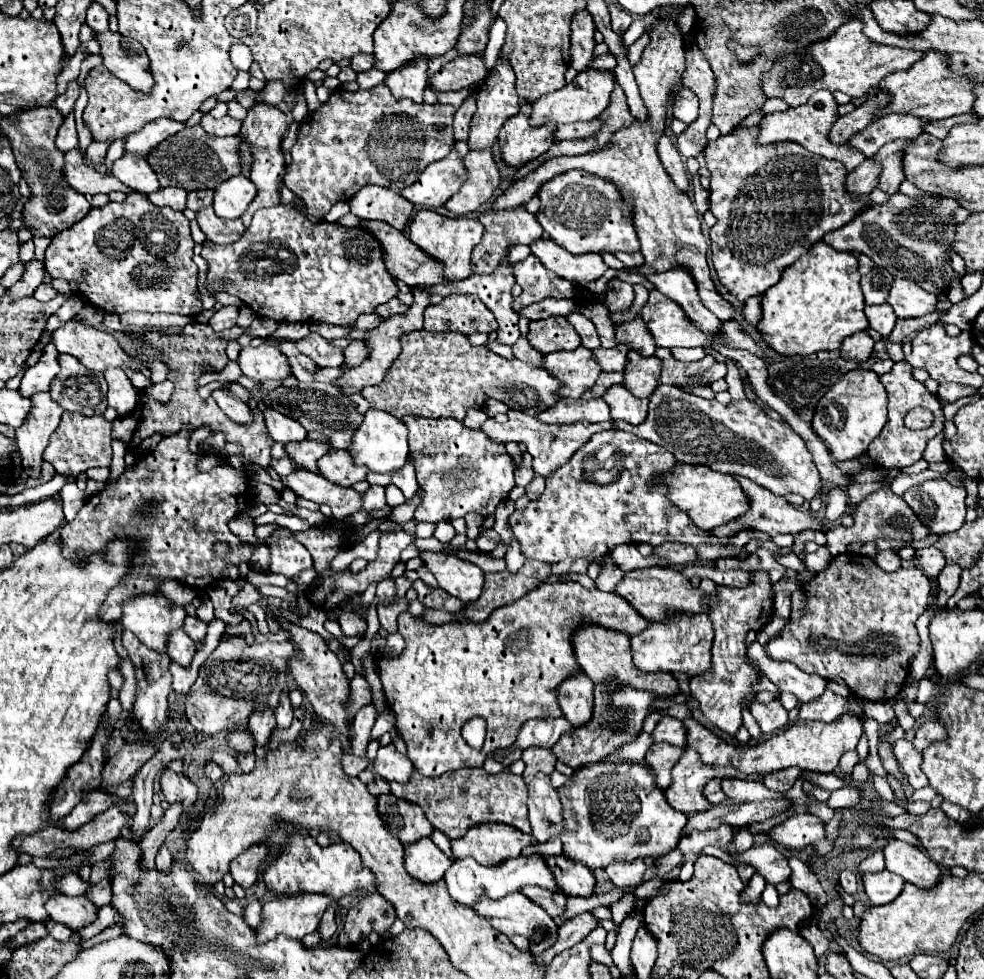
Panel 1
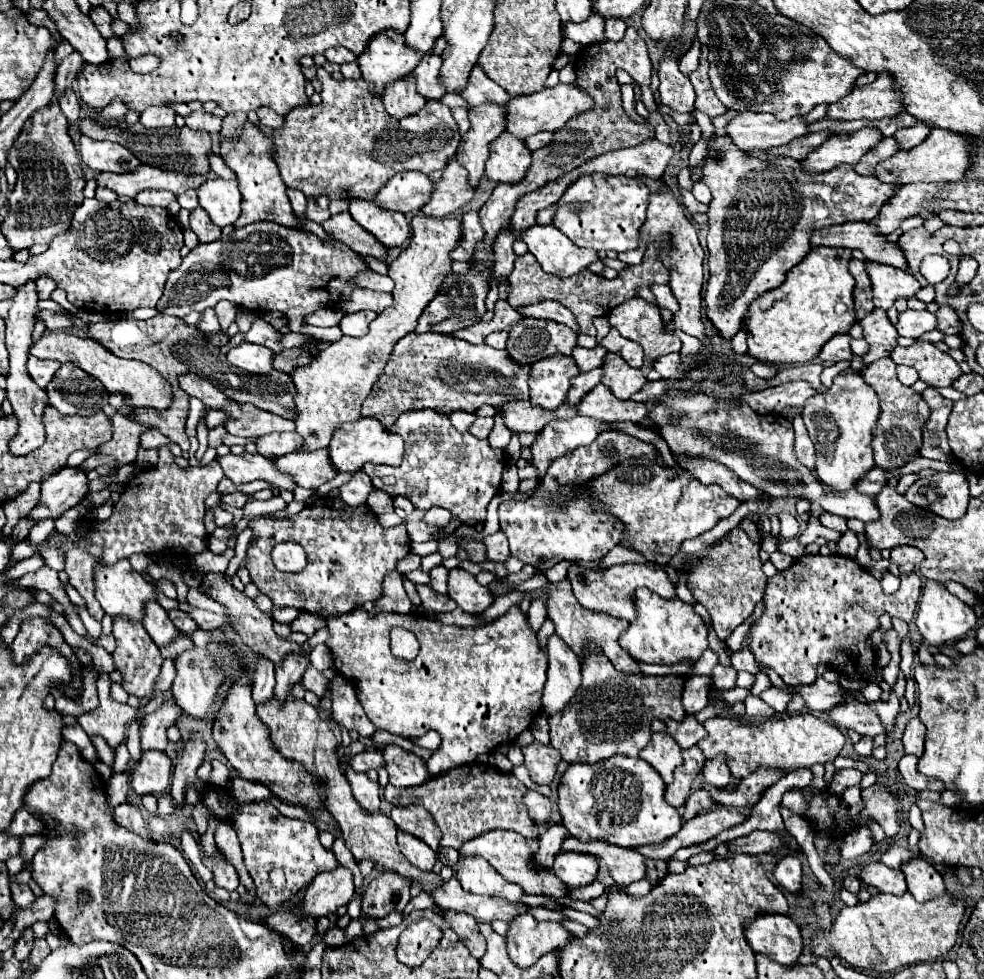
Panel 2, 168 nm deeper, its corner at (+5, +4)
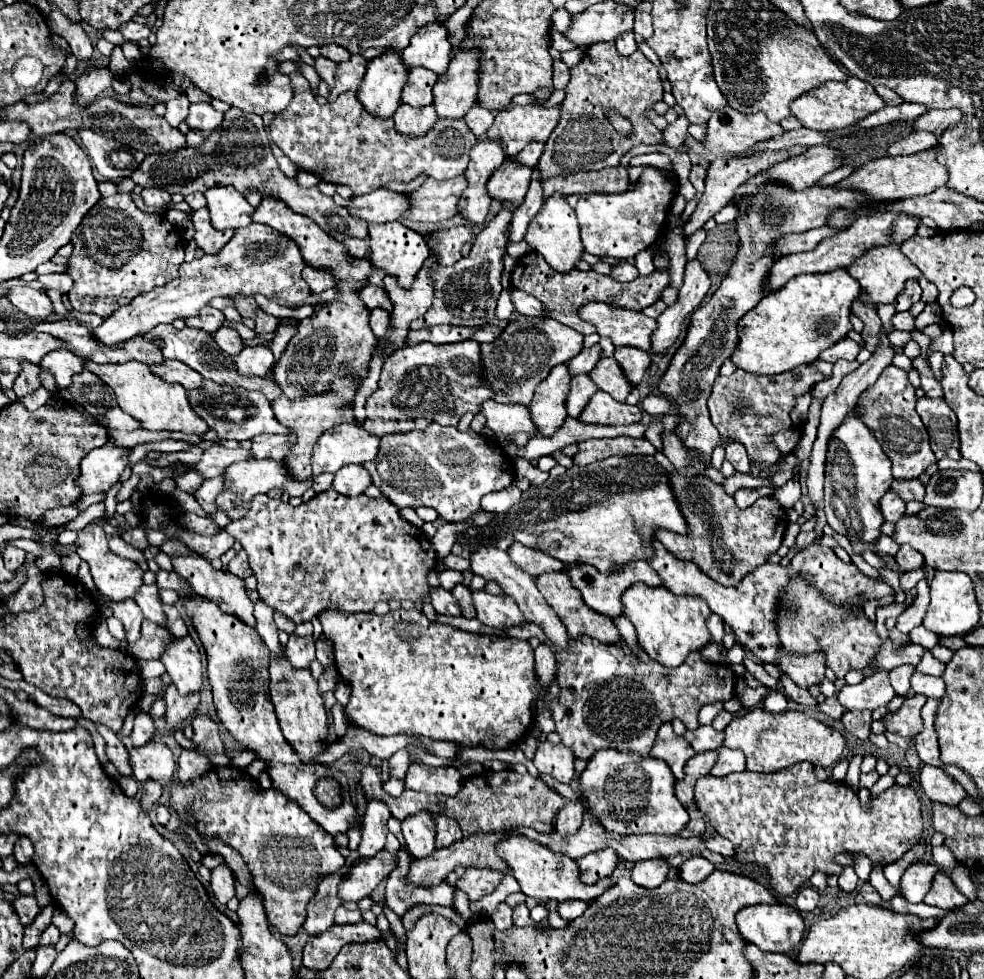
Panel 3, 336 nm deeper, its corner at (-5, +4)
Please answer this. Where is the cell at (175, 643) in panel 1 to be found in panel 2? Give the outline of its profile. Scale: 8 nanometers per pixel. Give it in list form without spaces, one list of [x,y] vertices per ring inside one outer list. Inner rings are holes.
[[[145,602],[145,618],[143,618],[143,626],[149,632],[149,636],[153,638],[153,642],[163,648],[167,646],[171,640],[175,640],[179,636],[177,628],[173,626],[173,622],[169,620],[167,612],[157,604],[157,602]]]

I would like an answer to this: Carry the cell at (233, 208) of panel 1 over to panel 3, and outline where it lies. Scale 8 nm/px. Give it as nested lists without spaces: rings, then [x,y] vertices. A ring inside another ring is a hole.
[[[217,186],[205,192],[211,222],[217,230],[245,228],[251,224],[249,214],[255,210],[241,192],[231,186]]]

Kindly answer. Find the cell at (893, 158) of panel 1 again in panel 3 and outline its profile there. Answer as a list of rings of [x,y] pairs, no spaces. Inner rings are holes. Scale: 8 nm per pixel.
[[[927,110],[927,112],[921,114],[919,118],[915,118],[913,130],[915,130],[915,132],[919,132],[919,130],[933,132],[933,134],[939,138],[939,134],[941,134],[947,126],[959,122],[959,118],[961,118],[959,110]]]

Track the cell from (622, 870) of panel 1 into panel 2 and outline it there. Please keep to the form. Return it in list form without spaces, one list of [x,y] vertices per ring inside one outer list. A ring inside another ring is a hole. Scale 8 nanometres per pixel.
[[[569,836],[565,840],[563,848],[575,850],[575,852],[589,852],[589,854],[599,856],[609,866],[611,878],[615,880],[617,886],[629,886],[637,880],[643,880],[647,874],[645,858],[641,858],[641,854],[635,850],[609,846],[607,842],[581,842],[573,836]]]

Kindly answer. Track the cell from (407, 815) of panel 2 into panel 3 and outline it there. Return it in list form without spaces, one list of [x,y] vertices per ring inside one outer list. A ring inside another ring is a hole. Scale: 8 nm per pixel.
[[[433,814],[433,822],[435,822],[435,828],[437,828],[437,836],[435,836],[437,848],[451,846],[453,842],[463,838],[463,834],[459,830],[459,824],[453,818],[447,818],[443,814]]]

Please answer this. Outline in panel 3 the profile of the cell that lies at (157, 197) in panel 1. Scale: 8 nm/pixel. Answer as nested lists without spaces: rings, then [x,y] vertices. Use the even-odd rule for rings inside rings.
[[[147,188],[141,192],[141,198],[145,202],[145,206],[167,206],[171,202],[171,194],[165,192],[165,190],[159,190],[159,188]]]

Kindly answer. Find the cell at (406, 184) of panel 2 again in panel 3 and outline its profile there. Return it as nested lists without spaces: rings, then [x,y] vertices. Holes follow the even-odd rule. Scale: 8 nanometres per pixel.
[[[379,188],[379,190],[373,190],[371,194],[353,198],[353,204],[349,206],[349,210],[351,214],[367,222],[391,222],[391,220],[399,220],[409,206],[411,206],[411,200],[407,198],[407,194]]]

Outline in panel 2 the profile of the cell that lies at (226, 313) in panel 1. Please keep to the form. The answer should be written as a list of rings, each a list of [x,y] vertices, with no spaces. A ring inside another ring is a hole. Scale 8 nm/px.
[[[207,308],[207,310],[201,312],[201,320],[197,322],[197,328],[203,334],[211,334],[211,332],[217,332],[219,330],[219,322],[217,322],[217,316],[215,316],[215,310],[213,308]]]

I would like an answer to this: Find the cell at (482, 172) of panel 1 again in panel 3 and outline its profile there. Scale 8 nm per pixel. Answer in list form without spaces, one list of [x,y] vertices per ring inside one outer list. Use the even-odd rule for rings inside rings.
[[[455,176],[449,180],[427,178],[411,196],[411,210],[403,214],[405,218],[419,222],[441,222],[459,214],[459,198],[467,188],[467,178]]]

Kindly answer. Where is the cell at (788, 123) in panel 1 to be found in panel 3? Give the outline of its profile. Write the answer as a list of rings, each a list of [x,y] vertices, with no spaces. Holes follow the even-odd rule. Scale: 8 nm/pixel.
[[[725,106],[725,108],[719,108],[715,110],[715,114],[711,116],[711,120],[707,122],[707,134],[703,138],[703,142],[707,144],[709,152],[715,154],[715,156],[731,156],[731,154],[747,154],[755,144],[759,142],[767,142],[769,138],[775,138],[775,136],[781,136],[785,134],[787,130],[775,122],[769,122],[767,116],[763,112],[757,112],[757,114],[741,114],[737,110],[733,110],[731,106]]]

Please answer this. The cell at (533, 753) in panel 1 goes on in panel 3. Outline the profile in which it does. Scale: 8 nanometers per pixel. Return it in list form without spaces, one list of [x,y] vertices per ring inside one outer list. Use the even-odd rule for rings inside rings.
[[[539,742],[537,752],[533,756],[533,764],[539,772],[551,774],[555,780],[569,784],[575,770],[573,770],[575,756],[567,746],[563,744],[551,744],[551,742]]]

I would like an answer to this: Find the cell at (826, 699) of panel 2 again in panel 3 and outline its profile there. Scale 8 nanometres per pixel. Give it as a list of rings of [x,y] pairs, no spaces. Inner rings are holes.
[[[877,670],[869,678],[863,678],[857,686],[843,686],[839,692],[835,692],[835,684],[829,680],[825,680],[819,688],[825,698],[837,696],[839,704],[847,710],[875,710],[895,698],[887,670]]]

